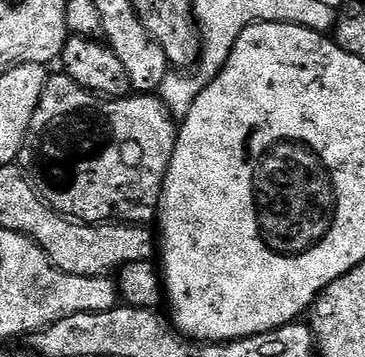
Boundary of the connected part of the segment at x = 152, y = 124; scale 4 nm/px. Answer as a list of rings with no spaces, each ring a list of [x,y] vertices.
[[[57,71],[49,76],[46,87],[42,87],[42,99],[38,99],[34,119],[30,119],[18,165],[44,202],[66,218],[86,225],[152,223],[158,217],[160,196],[174,155],[177,132],[177,122],[159,96],[97,97],[74,83],[67,73]]]

